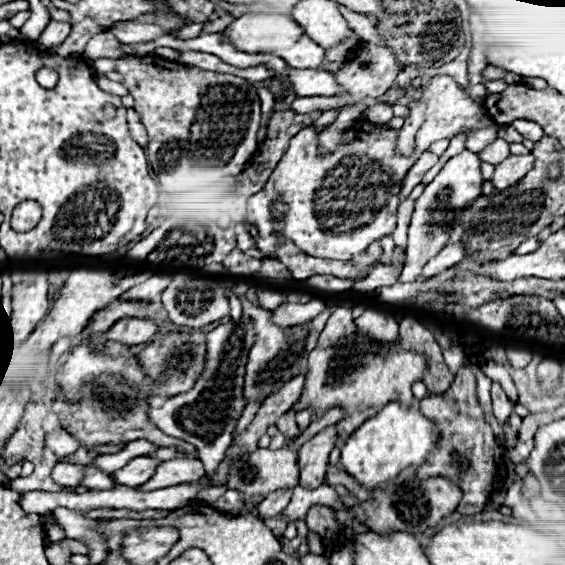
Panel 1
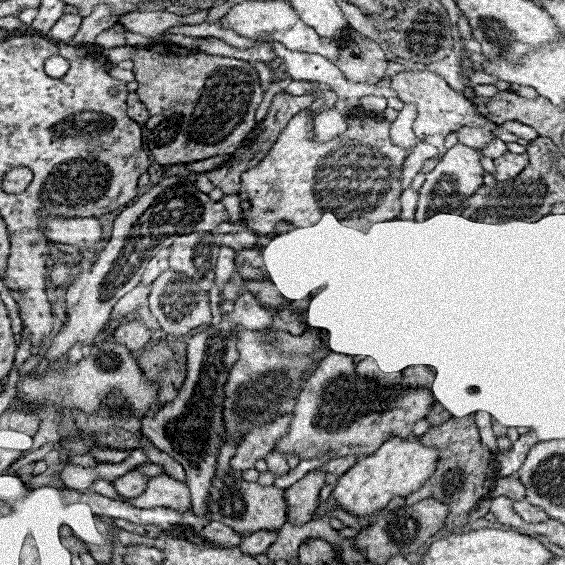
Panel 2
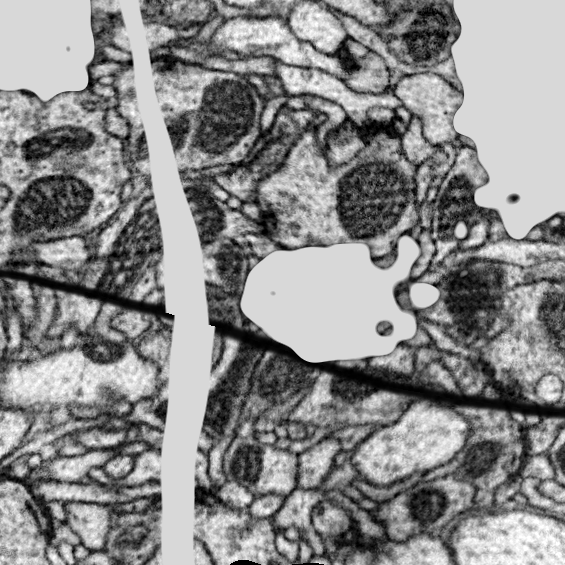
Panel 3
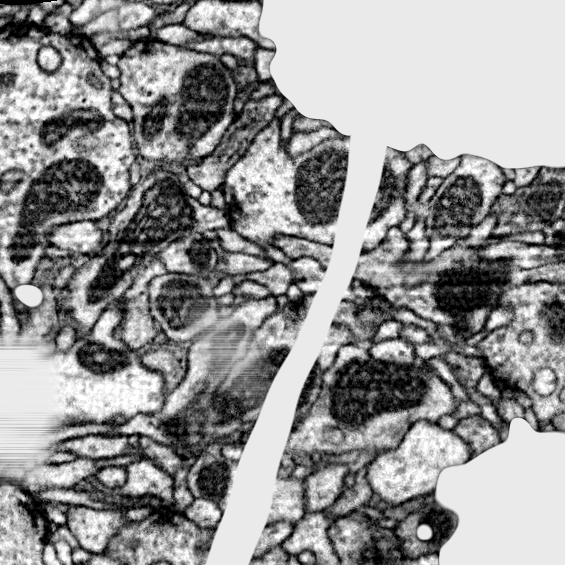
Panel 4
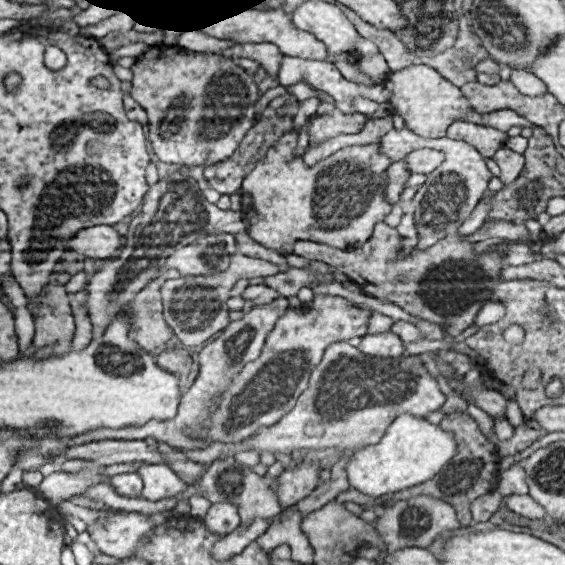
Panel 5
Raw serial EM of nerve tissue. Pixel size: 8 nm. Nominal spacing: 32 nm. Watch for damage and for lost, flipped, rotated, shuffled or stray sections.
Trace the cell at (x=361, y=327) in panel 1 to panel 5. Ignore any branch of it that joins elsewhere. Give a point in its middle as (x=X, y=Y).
(x=385, y=345)

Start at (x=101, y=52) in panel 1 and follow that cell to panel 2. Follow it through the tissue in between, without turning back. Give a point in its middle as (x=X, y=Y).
(x=114, y=38)

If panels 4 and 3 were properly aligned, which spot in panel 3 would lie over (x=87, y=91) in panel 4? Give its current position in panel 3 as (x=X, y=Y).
(x=73, y=111)

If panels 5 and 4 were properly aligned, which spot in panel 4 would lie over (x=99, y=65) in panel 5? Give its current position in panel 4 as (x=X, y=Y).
(x=89, y=62)

